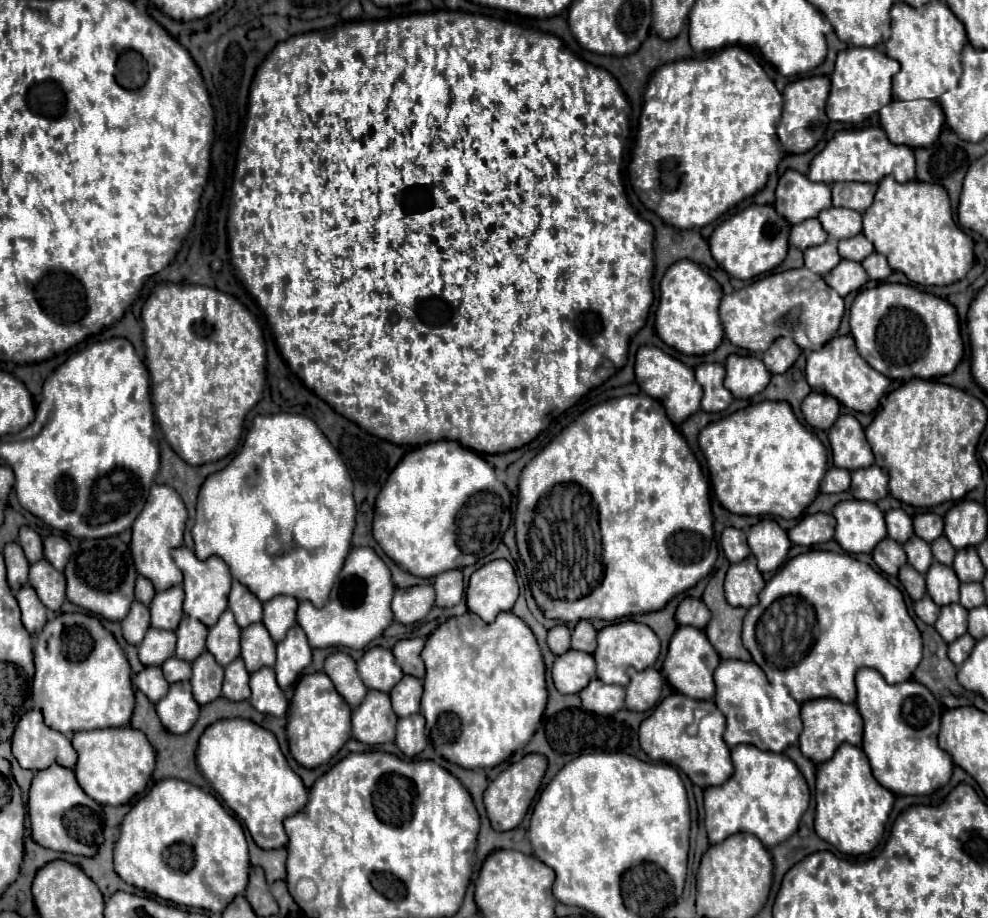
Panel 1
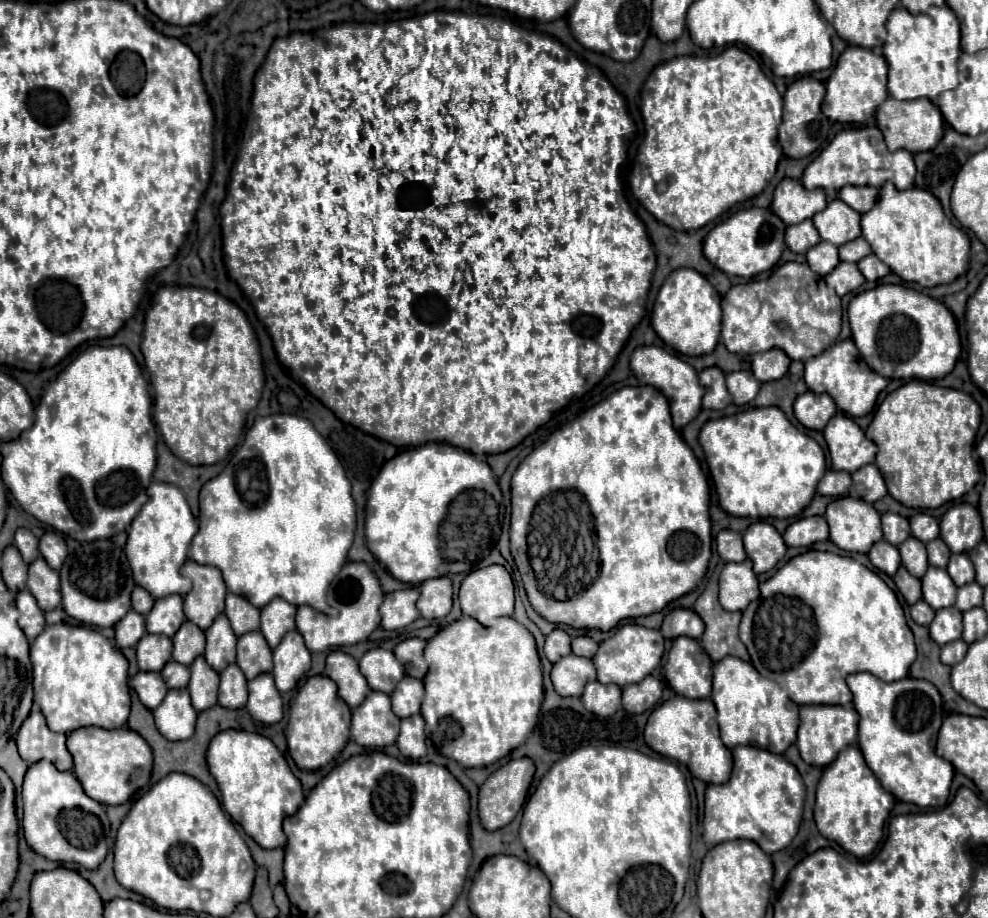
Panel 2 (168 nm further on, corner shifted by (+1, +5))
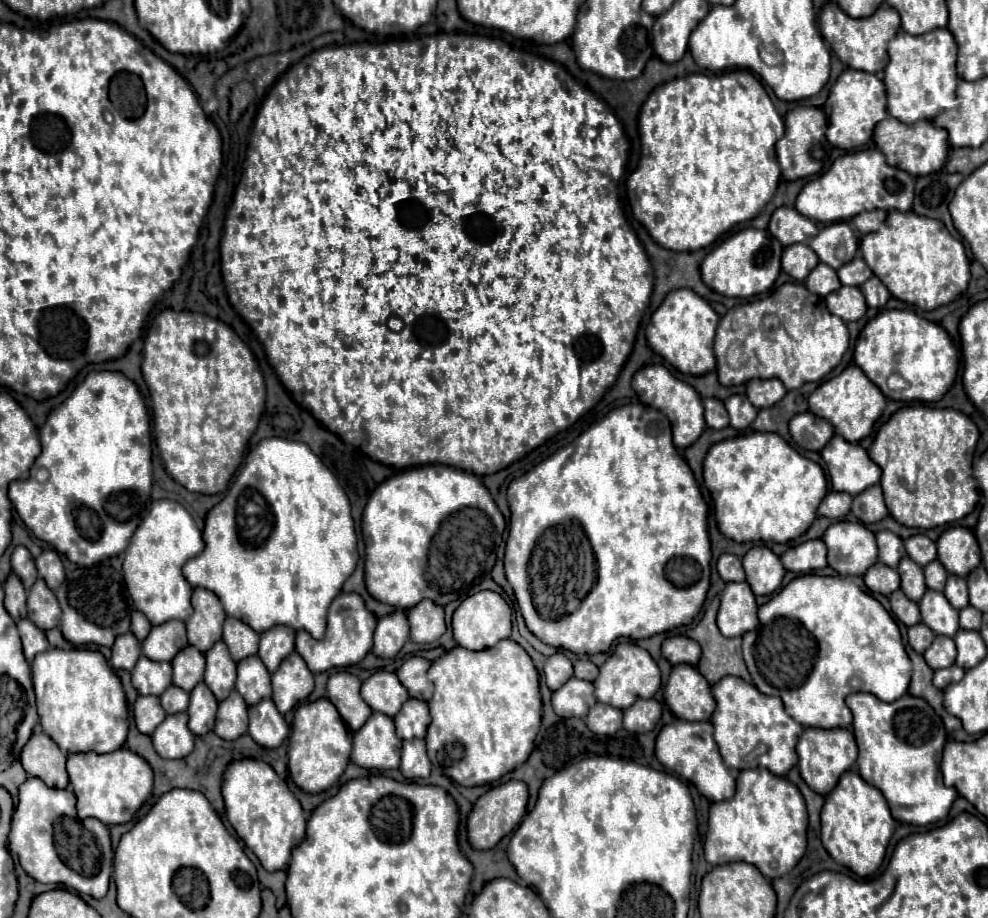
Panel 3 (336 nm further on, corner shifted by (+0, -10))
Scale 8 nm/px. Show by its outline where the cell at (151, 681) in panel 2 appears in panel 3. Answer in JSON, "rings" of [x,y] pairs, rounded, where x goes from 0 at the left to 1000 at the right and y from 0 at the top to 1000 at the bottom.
{"rings":[[[141,757],[141,761],[137,764],[137,770],[135,770],[135,779],[137,779],[139,794],[147,801],[153,801],[153,796],[157,796],[157,792],[167,783],[169,777],[165,775],[161,759]]]}

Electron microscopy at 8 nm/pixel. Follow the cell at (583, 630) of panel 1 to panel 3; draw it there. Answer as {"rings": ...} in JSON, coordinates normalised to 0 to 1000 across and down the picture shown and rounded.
{"rings":[[[586,718],[582,720],[582,737],[584,740],[594,740],[600,742],[604,737],[604,724],[594,720],[594,718]]]}

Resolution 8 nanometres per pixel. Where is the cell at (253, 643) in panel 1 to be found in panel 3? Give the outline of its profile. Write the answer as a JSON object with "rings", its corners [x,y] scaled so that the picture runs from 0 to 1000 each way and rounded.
{"rings":[[[260,714],[244,718],[240,722],[240,746],[238,751],[246,757],[246,761],[254,768],[262,761],[274,759],[274,735],[266,720]]]}

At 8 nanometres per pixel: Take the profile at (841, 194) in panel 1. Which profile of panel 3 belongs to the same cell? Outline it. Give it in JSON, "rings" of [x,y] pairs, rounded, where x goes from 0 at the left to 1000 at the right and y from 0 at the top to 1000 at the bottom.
{"rings":[[[873,230],[869,234],[865,234],[861,239],[861,245],[869,252],[869,254],[882,254],[882,252],[888,252],[892,247],[892,243],[896,241],[898,232],[896,230]]]}

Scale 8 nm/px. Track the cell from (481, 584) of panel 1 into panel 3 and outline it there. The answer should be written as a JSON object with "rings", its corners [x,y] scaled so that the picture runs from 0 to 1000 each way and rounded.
{"rings":[[[485,644],[473,650],[459,668],[459,692],[463,703],[487,709],[499,705],[503,698],[513,696],[517,692],[517,661],[503,644]]]}

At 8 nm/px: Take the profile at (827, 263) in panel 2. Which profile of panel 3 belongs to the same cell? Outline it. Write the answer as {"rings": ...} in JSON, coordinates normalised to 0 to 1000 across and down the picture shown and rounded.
{"rings":[[[829,286],[815,304],[815,313],[819,317],[823,317],[825,321],[835,324],[841,317],[847,317],[851,313],[851,308],[849,308],[847,295],[843,291],[837,291],[837,286]]]}

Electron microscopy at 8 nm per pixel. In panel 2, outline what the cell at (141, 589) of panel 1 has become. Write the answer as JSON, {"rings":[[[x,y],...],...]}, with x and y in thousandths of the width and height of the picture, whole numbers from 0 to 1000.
{"rings":[[[136,638],[136,645],[134,645],[134,662],[136,662],[140,669],[148,671],[148,669],[152,667],[154,658],[156,658],[156,651],[154,651],[146,641]]]}

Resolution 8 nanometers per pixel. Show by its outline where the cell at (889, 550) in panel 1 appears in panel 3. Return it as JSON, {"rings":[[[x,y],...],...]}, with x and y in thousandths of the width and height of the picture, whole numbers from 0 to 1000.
{"rings":[[[886,613],[884,618],[880,618],[880,622],[876,624],[876,637],[880,639],[880,644],[884,646],[894,646],[894,648],[902,648],[904,644],[910,642],[910,624],[904,618],[898,618],[896,613]]]}

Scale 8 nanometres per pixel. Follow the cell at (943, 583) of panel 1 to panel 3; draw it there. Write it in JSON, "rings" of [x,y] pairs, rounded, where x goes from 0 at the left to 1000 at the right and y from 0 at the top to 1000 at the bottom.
{"rings":[[[938,642],[938,646],[930,655],[930,663],[934,679],[948,692],[965,694],[971,687],[971,666],[959,655],[952,644]]]}

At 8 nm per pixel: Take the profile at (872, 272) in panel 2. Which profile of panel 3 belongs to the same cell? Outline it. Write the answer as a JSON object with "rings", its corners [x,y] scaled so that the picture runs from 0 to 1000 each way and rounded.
{"rings":[[[886,300],[882,304],[878,304],[878,308],[871,310],[871,317],[873,317],[880,334],[894,334],[898,330],[898,326],[902,324],[898,313],[894,313],[892,304]]]}

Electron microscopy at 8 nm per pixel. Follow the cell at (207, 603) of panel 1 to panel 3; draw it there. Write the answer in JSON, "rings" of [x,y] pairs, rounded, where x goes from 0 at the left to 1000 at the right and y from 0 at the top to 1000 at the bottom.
{"rings":[[[205,639],[195,642],[193,657],[197,668],[187,676],[189,696],[191,696],[191,703],[207,711],[216,705],[218,698],[224,696],[224,681],[230,670],[226,666],[222,650],[216,644],[210,644]]]}

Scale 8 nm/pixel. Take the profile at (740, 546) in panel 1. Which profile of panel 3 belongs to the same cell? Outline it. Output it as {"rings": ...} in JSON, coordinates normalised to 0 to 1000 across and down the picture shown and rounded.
{"rings":[[[732,602],[726,611],[726,622],[732,633],[754,633],[754,622],[750,609],[742,602]]]}

